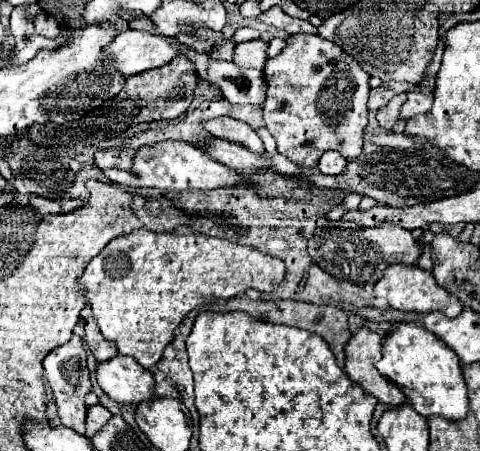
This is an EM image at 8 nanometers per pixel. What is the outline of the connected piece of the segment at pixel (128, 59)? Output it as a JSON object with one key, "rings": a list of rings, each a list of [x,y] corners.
{"rings":[[[125,30],[111,42],[109,48],[105,48],[105,56],[127,78],[159,68],[179,54],[179,48],[167,38],[149,34],[147,30]]]}

